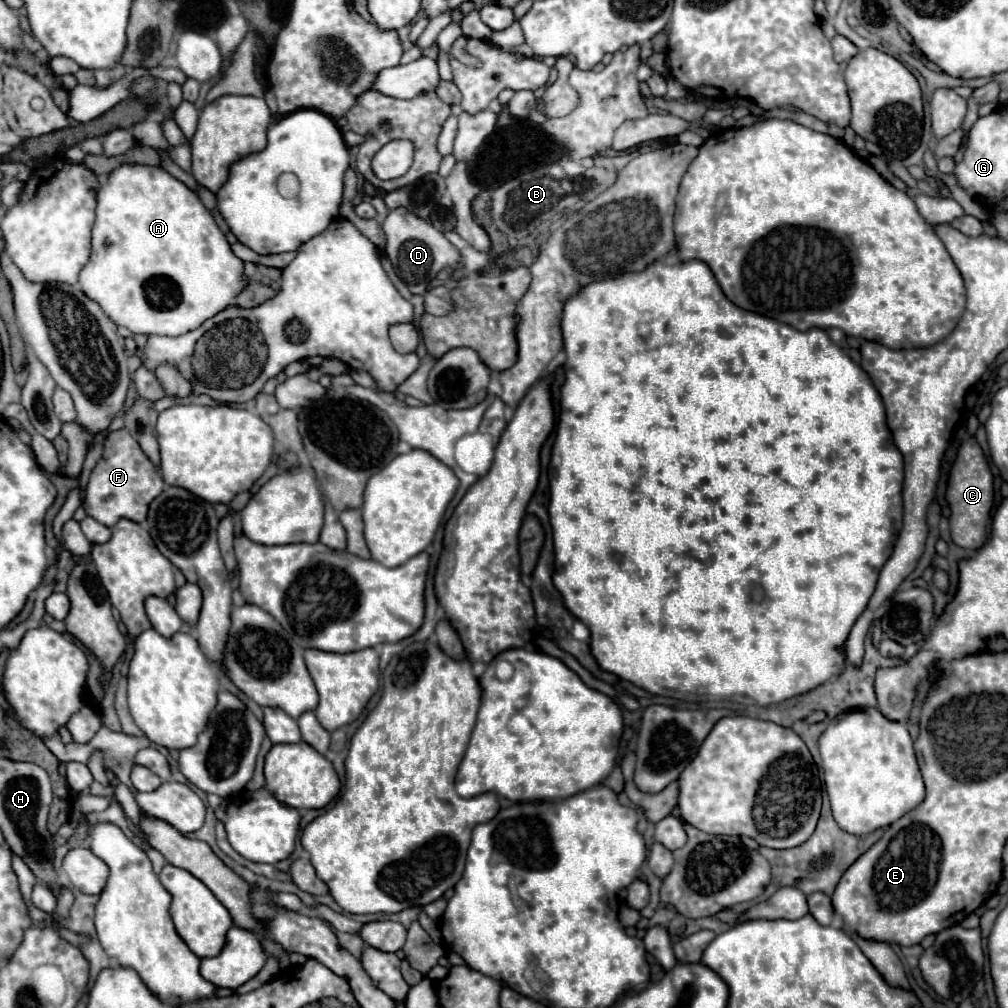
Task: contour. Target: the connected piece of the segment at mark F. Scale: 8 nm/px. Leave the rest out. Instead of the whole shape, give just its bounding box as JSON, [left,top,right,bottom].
[85,429,163,527]

